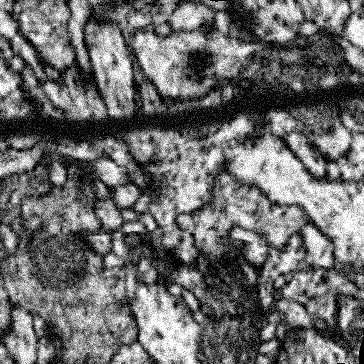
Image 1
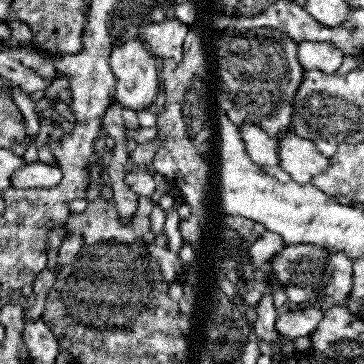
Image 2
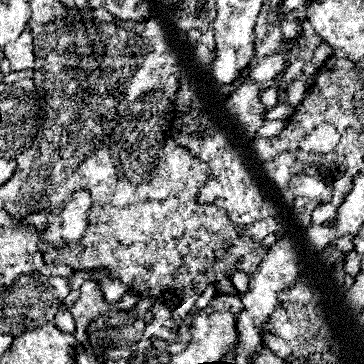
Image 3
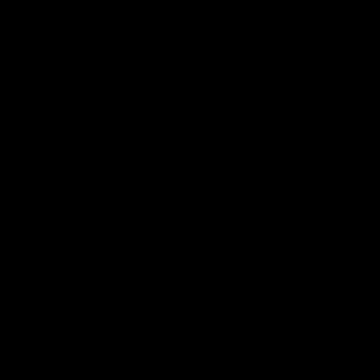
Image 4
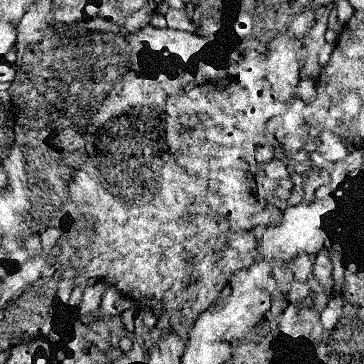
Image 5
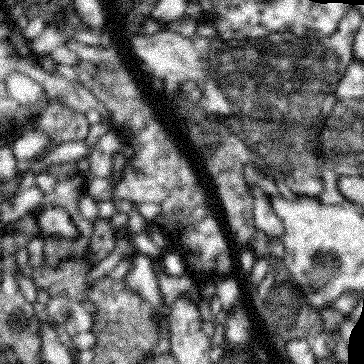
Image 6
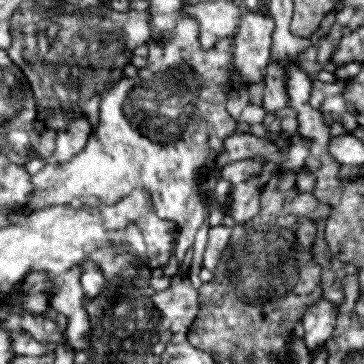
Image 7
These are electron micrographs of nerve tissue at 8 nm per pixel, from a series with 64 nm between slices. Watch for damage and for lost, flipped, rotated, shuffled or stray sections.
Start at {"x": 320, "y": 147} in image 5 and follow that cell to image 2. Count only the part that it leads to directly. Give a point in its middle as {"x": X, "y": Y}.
{"x": 36, "y": 175}

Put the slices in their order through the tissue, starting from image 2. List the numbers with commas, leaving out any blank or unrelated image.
2, 7, 1, 6, 3, 5

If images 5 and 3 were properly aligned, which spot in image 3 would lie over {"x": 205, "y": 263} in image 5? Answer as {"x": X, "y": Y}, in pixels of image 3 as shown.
{"x": 219, "y": 250}

